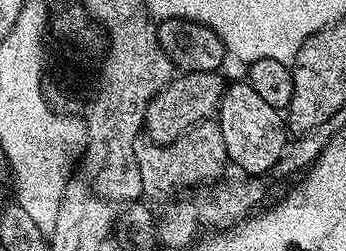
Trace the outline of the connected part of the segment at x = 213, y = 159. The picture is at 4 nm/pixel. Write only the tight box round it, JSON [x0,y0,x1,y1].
[135,119,228,198]

